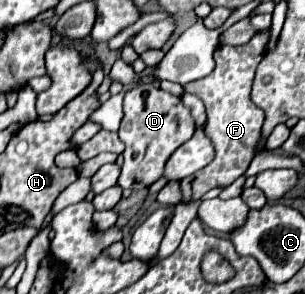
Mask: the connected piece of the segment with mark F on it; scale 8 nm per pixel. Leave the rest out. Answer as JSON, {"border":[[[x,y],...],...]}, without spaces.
{"border":[[[263,30],[257,36],[253,36],[251,42],[247,42],[245,46],[239,48],[219,46],[215,52],[215,62],[217,62],[215,70],[209,76],[185,86],[185,90],[199,96],[207,108],[205,134],[211,138],[215,146],[215,160],[197,174],[181,180],[183,202],[195,202],[213,188],[229,186],[249,168],[255,150],[259,146],[261,126],[263,126],[263,110],[249,100],[249,94],[251,94],[255,68],[265,56],[267,42],[269,42],[269,30]]]}

